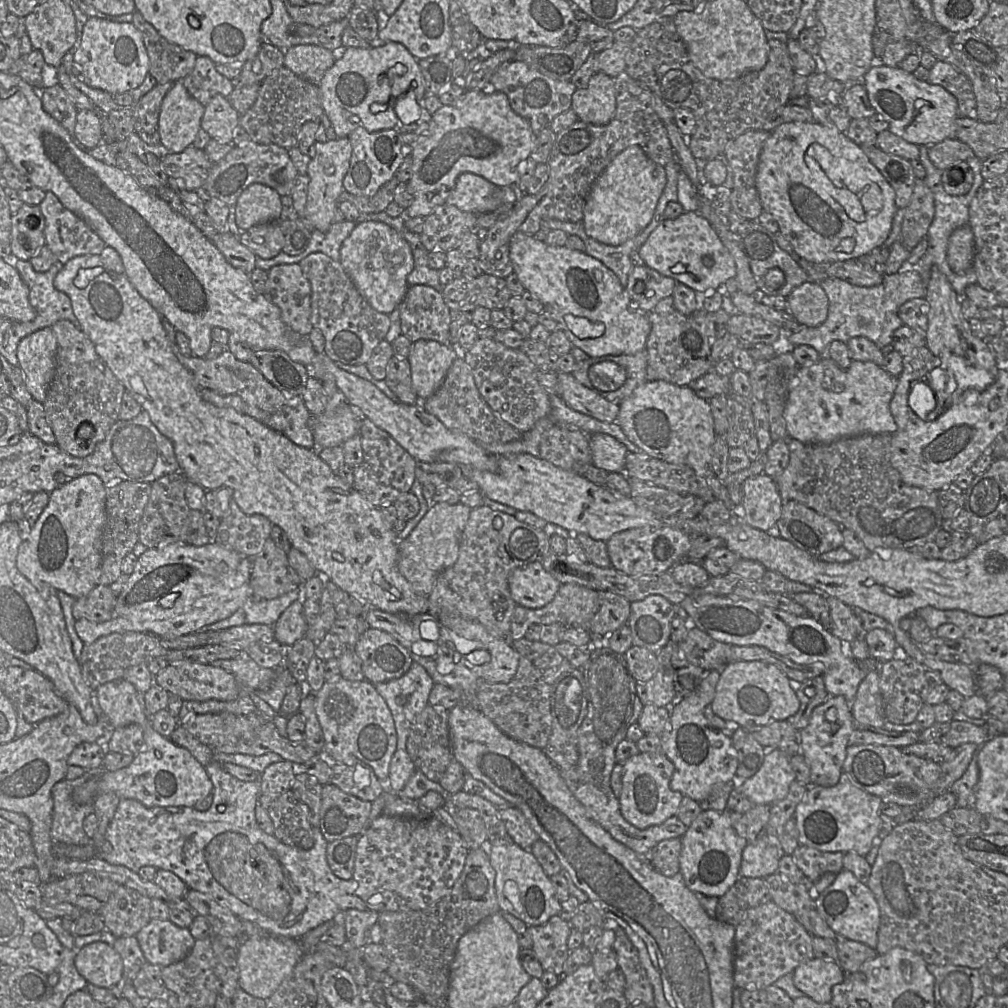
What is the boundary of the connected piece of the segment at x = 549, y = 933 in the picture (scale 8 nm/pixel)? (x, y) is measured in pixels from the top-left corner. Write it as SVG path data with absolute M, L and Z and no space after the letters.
M559 915L552 916L545 924L538 926L528 926L529 933L533 940L532 950L543 967L544 971L554 973L559 976L563 974L564 963L570 952L567 941L572 926L563 920Z

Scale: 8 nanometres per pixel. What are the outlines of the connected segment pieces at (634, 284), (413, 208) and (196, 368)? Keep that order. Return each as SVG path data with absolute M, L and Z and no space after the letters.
M647 265L633 266L625 290L631 297L630 310L640 308L650 313L663 298L673 294L676 280L664 276Z
M492 88L488 91L465 90L465 92L456 100L454 100L450 105L443 105L438 111L435 112L435 114L432 115L428 131L411 145L412 176L408 182L408 185L410 186L410 193L413 196L413 201L411 205L405 209L406 215L408 217L427 217L432 214L438 206L444 205L446 203L448 196L456 185L456 181L459 175L462 173L468 172L476 174L497 186L508 187L513 184L517 185L517 180L519 179L520 174L520 165L530 157L530 154L536 144L537 136L538 132L535 132L532 129L529 122L525 118L519 116L511 108L508 97L503 92L493 90Z
M166 318L162 319L173 353L179 362L191 372L196 385L202 389L207 388L220 394L235 394L243 402L243 411L262 424L283 434L294 444L306 448L314 448L313 434L310 429L310 413L300 396L287 395L273 386L263 374L250 362L238 360L227 349L214 359L198 358L183 355L175 342L176 329Z

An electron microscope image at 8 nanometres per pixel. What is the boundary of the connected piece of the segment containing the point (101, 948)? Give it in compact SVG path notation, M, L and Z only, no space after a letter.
M93 942L76 952L75 966L85 980L103 988L120 988L124 981L123 961L110 944Z

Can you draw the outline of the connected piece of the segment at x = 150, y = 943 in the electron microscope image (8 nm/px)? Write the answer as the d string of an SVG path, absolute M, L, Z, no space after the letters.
M152 919L135 937L147 962L162 967L184 959L196 941L189 928L159 919Z

